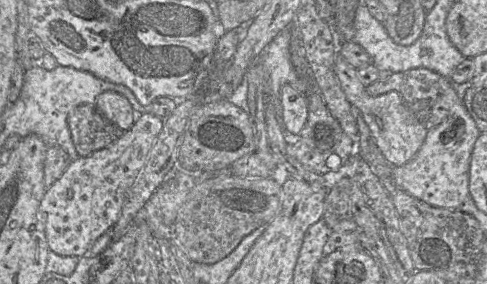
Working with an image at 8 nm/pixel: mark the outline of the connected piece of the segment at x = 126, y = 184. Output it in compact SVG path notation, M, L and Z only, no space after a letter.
M145 112L114 144L73 160L65 173L47 188L41 202L49 249L60 256L82 257L94 242L111 230L127 195L141 173L164 126L164 119Z

